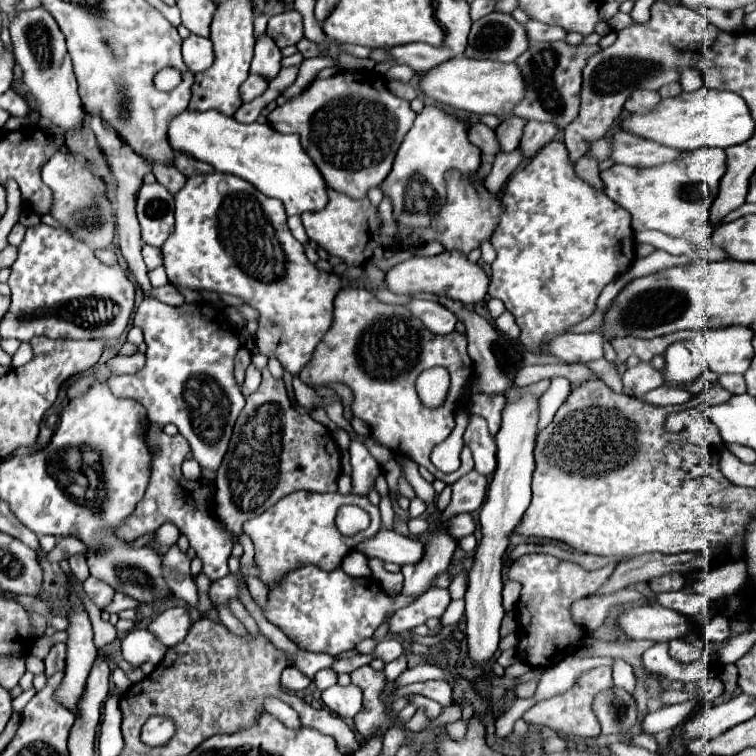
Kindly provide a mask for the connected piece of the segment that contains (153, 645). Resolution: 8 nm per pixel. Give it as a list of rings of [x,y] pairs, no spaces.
[[[133,629],[123,641],[121,641],[123,659],[133,667],[133,671],[127,673],[131,683],[139,683],[145,673],[141,671],[141,665],[145,661],[159,663],[165,655],[165,647],[147,631],[147,629]]]

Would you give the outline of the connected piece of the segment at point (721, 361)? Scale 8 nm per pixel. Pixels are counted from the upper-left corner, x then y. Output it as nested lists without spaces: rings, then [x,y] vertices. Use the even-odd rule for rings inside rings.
[[[745,327],[705,329],[701,331],[701,349],[707,359],[707,367],[717,375],[737,373],[743,375],[755,355],[751,347],[753,331]]]

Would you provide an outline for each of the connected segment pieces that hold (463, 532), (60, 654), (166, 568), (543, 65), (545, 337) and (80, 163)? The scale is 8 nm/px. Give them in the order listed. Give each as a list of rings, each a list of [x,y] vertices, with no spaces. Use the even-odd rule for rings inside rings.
[[[467,513],[457,515],[457,517],[453,517],[451,523],[449,523],[449,531],[451,531],[451,535],[453,535],[455,539],[463,539],[463,537],[467,537],[467,535],[471,535],[471,533],[475,531],[475,521],[473,521],[473,517],[467,515]]]
[[[57,643],[45,657],[45,673],[47,677],[51,677],[55,671],[63,671],[63,669],[65,669],[65,645]]]
[[[173,545],[165,557],[163,557],[163,574],[165,583],[175,593],[177,599],[189,603],[191,607],[197,605],[197,587],[189,573],[189,557],[179,551],[177,545]]]
[[[537,41],[515,61],[525,81],[525,97],[515,105],[513,113],[535,121],[553,121],[565,129],[579,115],[579,93],[583,81],[583,67],[593,53],[599,53],[599,45],[569,45],[565,41]]]
[[[551,141],[513,173],[501,197],[509,219],[505,223],[503,217],[491,237],[497,259],[491,265],[493,275],[489,295],[501,299],[505,309],[515,317],[515,323],[521,327],[519,339],[527,349],[539,349],[567,327],[587,319],[597,307],[595,303],[601,289],[619,277],[635,259],[635,239],[629,213],[605,193],[599,193],[581,181],[567,155],[563,141]]]
[[[59,151],[43,165],[43,183],[53,191],[51,217],[61,223],[75,239],[87,243],[93,249],[113,247],[115,237],[115,211],[107,199],[107,185],[97,177],[87,159],[79,159],[71,153]]]

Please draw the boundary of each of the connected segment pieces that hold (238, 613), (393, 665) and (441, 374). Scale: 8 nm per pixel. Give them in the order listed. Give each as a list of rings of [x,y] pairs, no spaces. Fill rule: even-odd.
[[[231,600],[229,608],[233,615],[240,620],[250,634],[258,635],[260,633],[255,620],[251,617],[240,601]]]
[[[401,655],[399,659],[387,663],[385,669],[383,669],[383,673],[385,673],[387,681],[395,681],[395,679],[405,671],[405,669],[407,669],[407,659],[405,659],[405,655]]]
[[[431,367],[417,377],[417,393],[425,407],[443,405],[447,391],[449,391],[449,373],[443,367]]]

